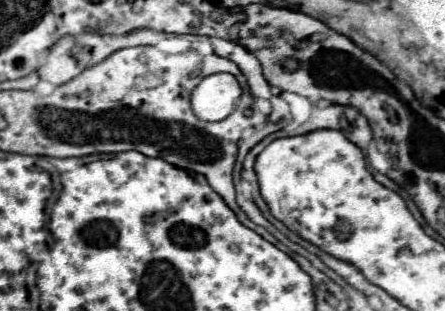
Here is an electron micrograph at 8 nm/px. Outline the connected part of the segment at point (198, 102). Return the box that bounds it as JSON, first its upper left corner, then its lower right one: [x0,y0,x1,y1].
[192,73,240,121]

